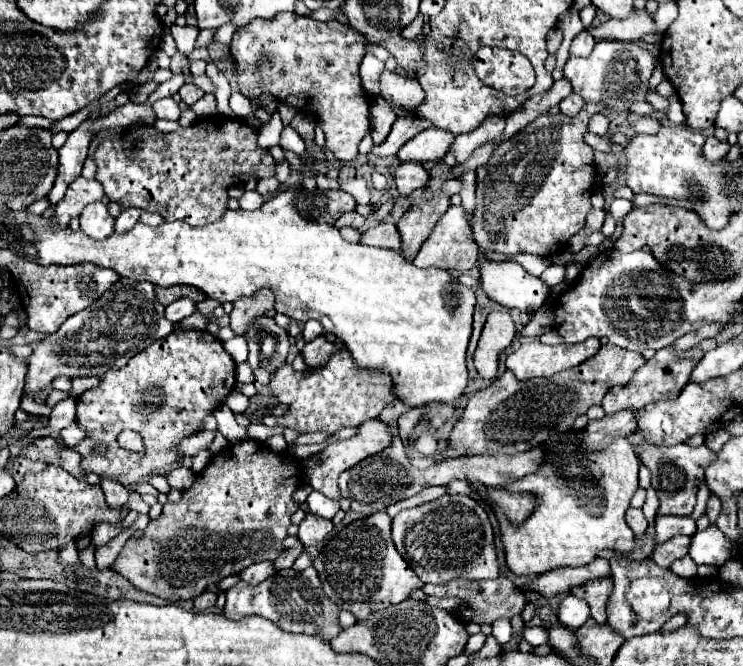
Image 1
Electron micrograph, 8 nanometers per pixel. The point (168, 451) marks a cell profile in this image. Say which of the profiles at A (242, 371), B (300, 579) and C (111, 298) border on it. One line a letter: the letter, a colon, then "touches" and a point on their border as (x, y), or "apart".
A: touches (235, 374)
B: apart
C: touches (137, 353)

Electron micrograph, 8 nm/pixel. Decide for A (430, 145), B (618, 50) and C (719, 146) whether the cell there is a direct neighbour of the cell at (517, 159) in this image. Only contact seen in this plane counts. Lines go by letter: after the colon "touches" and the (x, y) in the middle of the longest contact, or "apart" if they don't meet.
A: apart
B: touches (598, 102)
C: apart

